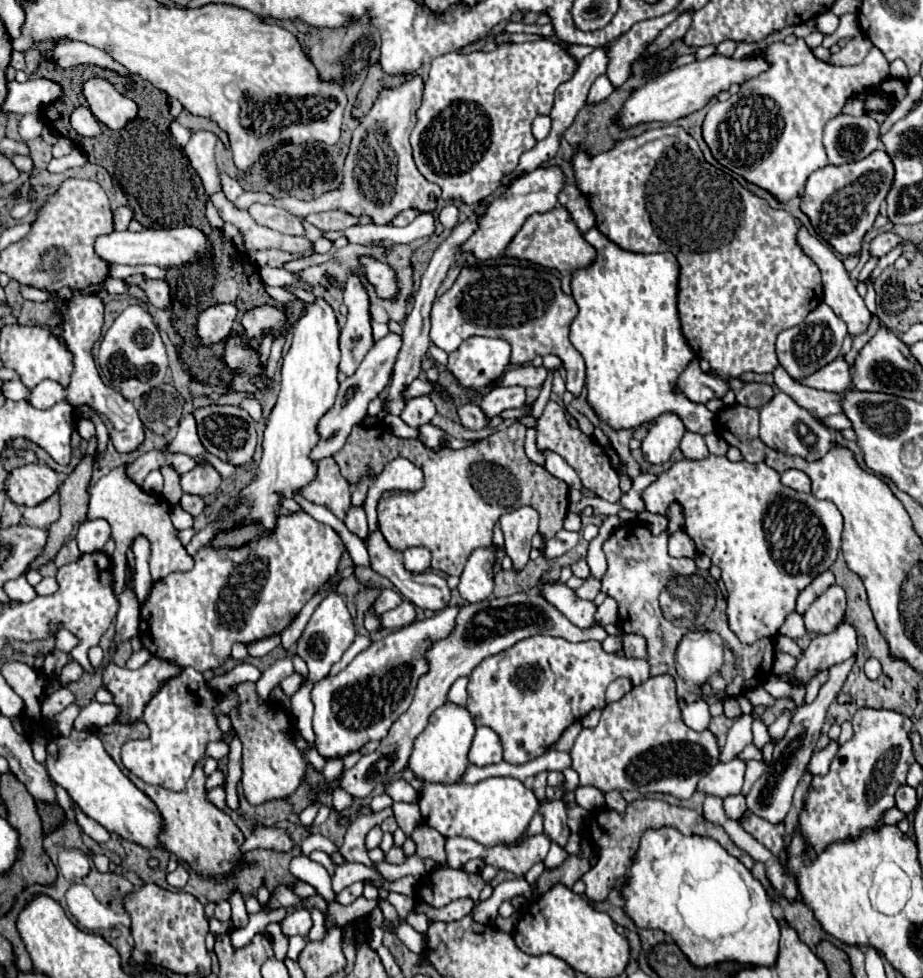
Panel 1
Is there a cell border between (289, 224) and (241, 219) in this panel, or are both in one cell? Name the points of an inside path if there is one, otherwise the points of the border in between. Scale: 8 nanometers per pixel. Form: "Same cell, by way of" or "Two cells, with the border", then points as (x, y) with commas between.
Two cells, with the border (247, 210), (260, 226), (272, 228), (273, 231), (278, 231), (285, 235), (305, 235)

